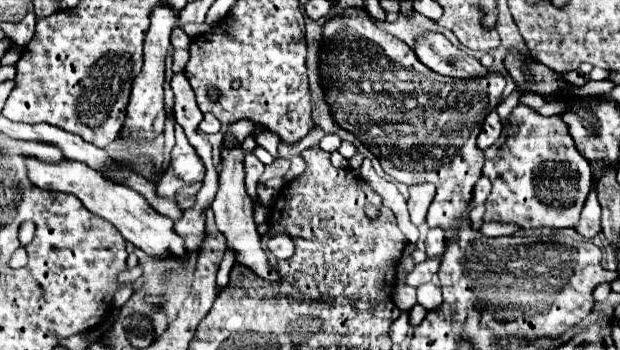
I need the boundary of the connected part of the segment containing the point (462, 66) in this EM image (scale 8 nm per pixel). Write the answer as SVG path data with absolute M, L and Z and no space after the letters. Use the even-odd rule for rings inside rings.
M425 31L415 39L415 53L423 65L447 77L467 79L487 75L487 67L483 67L479 59L471 57L461 47L455 47L437 31Z

